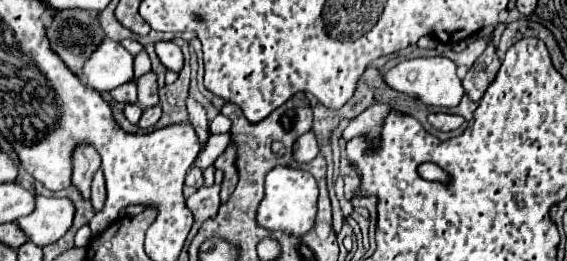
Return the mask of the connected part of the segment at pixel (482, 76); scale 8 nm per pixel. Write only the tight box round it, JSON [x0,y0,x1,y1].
[462,26,500,102]

